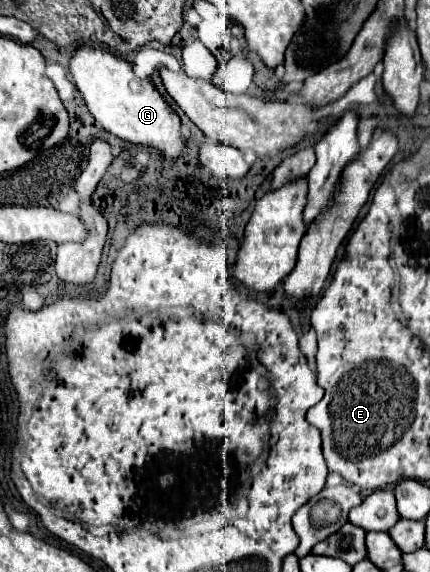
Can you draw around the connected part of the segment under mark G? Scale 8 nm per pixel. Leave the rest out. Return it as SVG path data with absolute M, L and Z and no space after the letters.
M79 45L73 49L69 59L69 75L81 93L87 109L95 121L115 137L121 137L133 145L145 145L159 149L165 157L179 157L183 153L181 123L177 113L165 103L161 93L153 87L151 81L139 79L131 63L91 45Z

